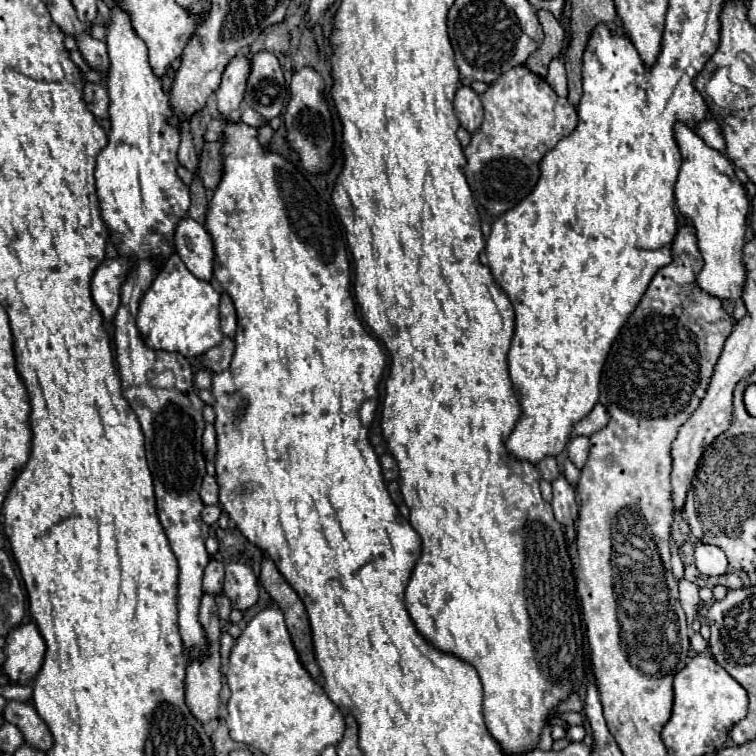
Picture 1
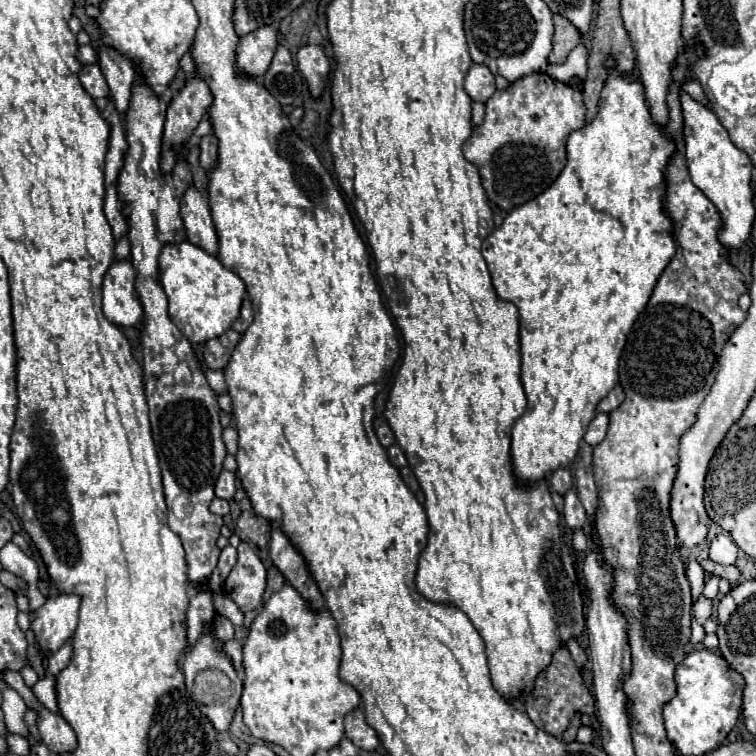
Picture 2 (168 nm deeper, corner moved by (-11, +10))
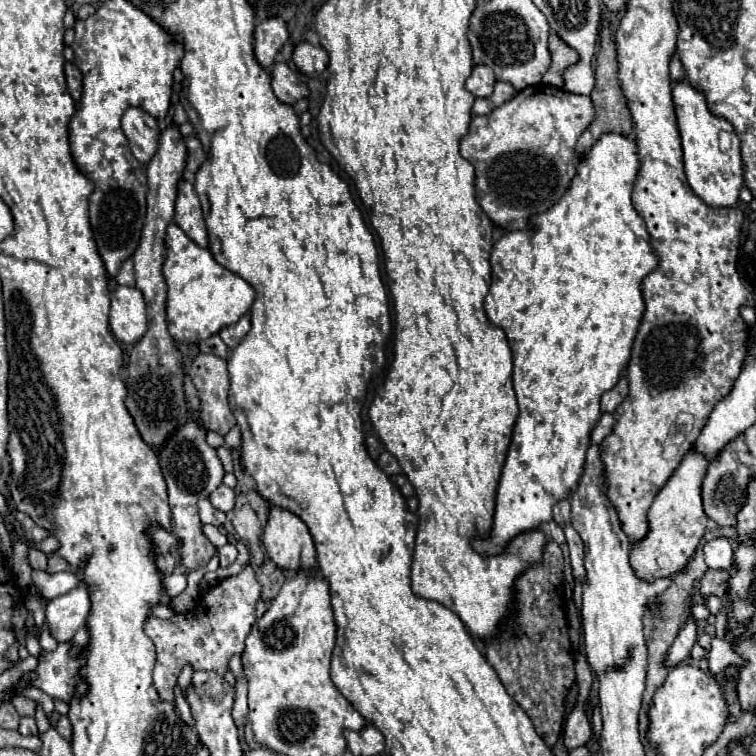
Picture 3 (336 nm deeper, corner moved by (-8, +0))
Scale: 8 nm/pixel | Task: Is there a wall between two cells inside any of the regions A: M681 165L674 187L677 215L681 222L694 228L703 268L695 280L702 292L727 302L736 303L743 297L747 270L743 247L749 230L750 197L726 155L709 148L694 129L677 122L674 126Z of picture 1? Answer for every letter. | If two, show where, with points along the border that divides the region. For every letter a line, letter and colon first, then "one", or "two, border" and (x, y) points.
A: one

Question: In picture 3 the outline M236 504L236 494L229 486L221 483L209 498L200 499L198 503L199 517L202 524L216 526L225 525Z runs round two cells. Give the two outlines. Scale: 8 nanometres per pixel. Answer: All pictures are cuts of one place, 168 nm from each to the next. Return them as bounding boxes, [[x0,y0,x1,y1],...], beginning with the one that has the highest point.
[[208,483,236,516],[198,498,228,529]]

